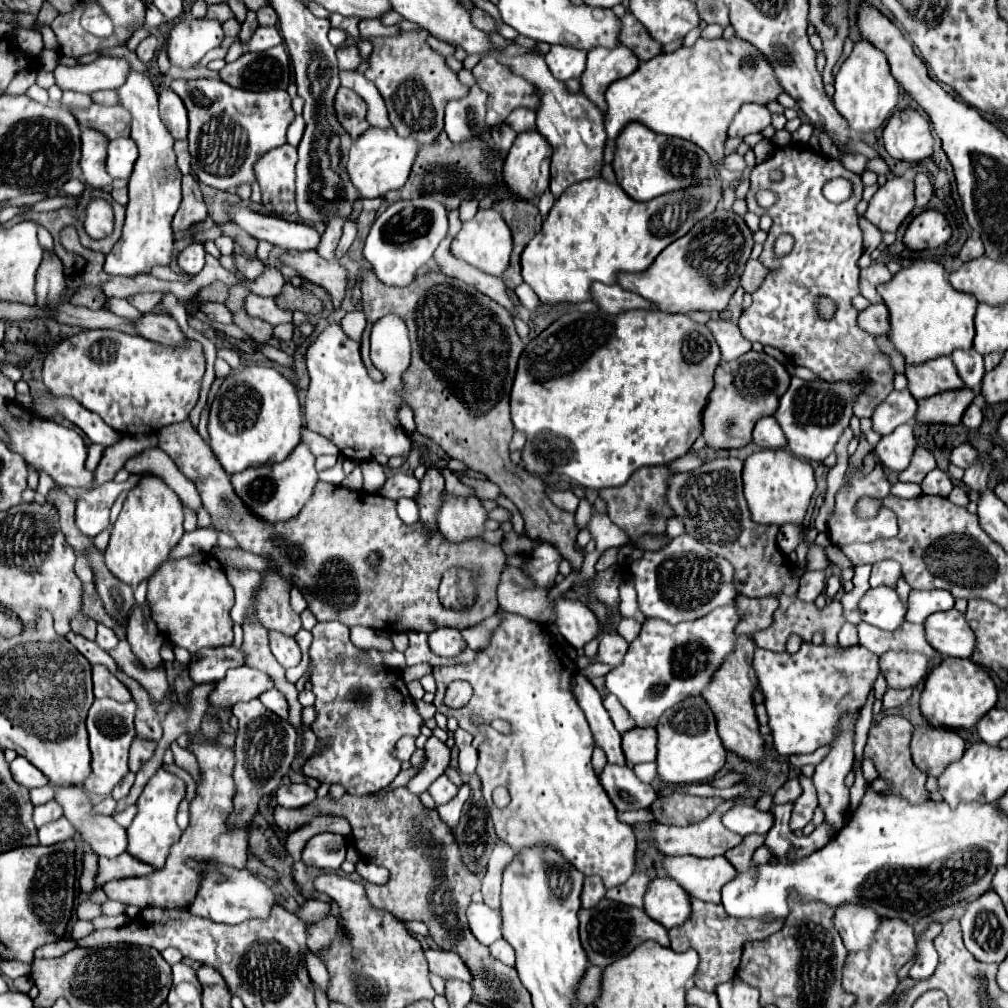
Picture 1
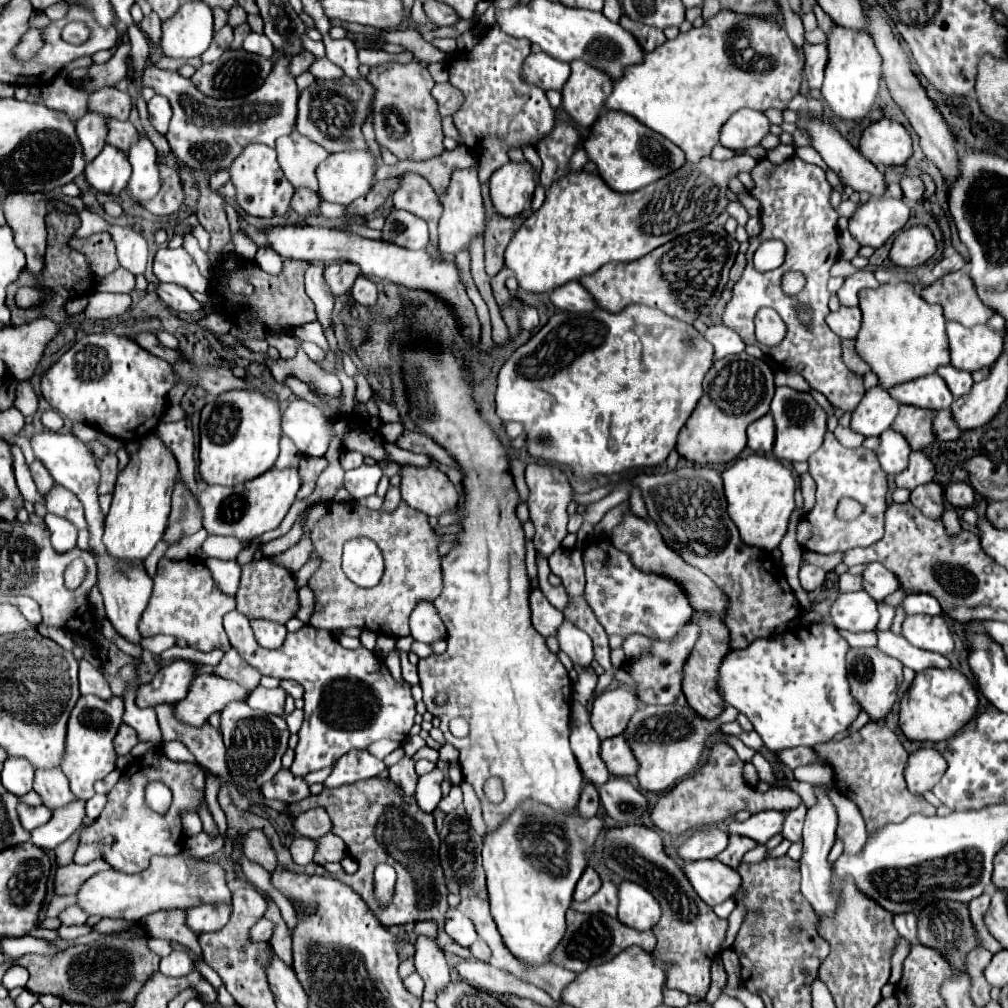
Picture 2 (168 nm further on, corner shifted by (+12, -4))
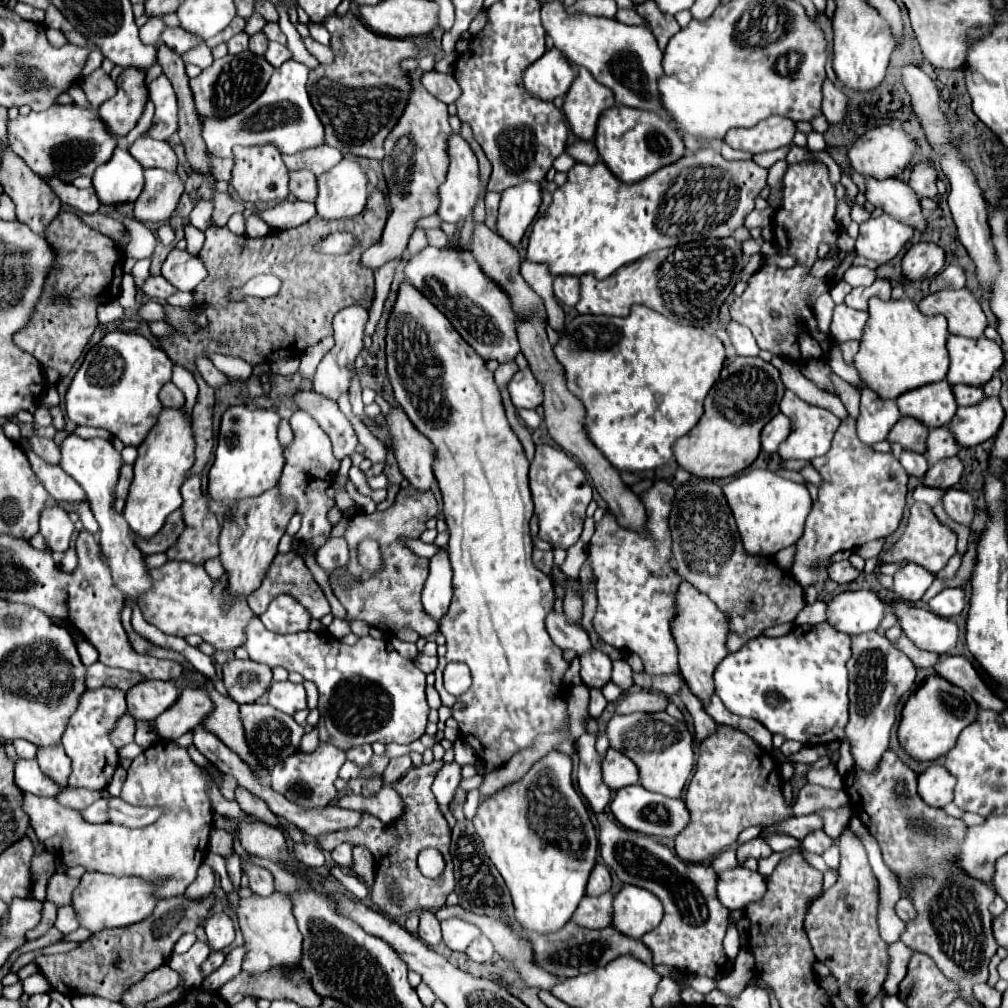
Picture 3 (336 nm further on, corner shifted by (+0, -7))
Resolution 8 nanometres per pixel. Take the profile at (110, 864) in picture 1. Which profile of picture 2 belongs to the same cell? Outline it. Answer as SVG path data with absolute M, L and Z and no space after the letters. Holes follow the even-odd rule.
M96 859L88 865L72 863L72 865L60 867L56 871L56 879L54 879L56 895L76 895L78 889L82 887L82 883L86 883L86 879L90 879L92 875L96 875L100 871L108 871L108 869L112 869L112 867L104 859Z

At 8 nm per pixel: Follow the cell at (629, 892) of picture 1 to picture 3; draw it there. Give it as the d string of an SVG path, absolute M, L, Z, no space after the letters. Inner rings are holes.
M604 892L594 898L584 896L582 902L578 904L578 910L574 912L574 916L570 920L574 924L590 928L590 930L606 928L606 926L610 926L610 918L612 918L612 900L614 900L614 896L610 892Z

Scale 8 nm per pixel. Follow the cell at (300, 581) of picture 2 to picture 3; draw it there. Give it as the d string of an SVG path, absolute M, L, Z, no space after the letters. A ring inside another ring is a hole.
M344 536L328 538L326 544L316 554L316 562L324 570L334 570L334 566L344 566L348 562L348 558L350 558L350 554L348 554L348 544L346 544Z

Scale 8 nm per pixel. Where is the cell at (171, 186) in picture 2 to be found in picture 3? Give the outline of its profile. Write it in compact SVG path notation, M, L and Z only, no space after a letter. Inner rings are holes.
M150 168L144 172L144 190L136 200L134 218L140 222L162 224L166 222L184 192L180 176L166 172L162 168Z

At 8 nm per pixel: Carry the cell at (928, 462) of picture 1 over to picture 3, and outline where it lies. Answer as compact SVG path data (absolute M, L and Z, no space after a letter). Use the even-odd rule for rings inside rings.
M952 456L952 458L946 458L946 460L930 466L922 482L926 486L936 486L936 488L948 490L960 482L962 474L964 474L964 464L960 462L958 456Z

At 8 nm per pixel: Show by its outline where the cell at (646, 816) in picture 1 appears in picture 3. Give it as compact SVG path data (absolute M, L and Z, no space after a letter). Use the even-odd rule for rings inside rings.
M560 750L542 756L514 784L482 798L472 818L476 834L512 894L522 928L550 934L574 914L596 864L598 840L582 798L572 786L572 758Z

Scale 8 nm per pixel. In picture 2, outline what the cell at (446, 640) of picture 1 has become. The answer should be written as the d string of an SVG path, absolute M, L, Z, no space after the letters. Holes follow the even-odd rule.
M418 603L418 607L410 615L410 631L414 641L426 645L432 645L446 637L446 627L440 621L432 603Z

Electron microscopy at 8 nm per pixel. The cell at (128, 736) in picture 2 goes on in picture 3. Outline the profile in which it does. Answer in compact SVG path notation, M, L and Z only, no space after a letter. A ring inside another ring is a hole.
M124 714L118 724L114 726L114 730L110 732L110 740L116 748L122 748L124 744L132 742L134 740L134 732L136 732L136 726L134 726L134 718L130 714Z

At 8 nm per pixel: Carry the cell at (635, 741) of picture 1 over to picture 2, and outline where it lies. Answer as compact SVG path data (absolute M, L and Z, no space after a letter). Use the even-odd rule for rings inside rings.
M624 735L604 739L600 755L602 755L608 771L616 777L630 777L630 775L638 773L638 761Z

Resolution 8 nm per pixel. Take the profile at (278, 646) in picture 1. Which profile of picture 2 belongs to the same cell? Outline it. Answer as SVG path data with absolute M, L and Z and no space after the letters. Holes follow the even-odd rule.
M254 619L252 621L252 631L260 647L264 649L278 649L284 643L286 637L286 627L278 623L266 623L264 619Z

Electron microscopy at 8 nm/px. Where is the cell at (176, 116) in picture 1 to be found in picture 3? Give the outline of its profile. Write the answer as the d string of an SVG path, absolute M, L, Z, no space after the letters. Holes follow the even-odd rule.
M162 74L154 78L148 86L150 90L150 102L154 104L154 118L150 130L144 132L144 136L154 140L168 140L178 130L178 106L176 106L176 94L172 90L170 80Z

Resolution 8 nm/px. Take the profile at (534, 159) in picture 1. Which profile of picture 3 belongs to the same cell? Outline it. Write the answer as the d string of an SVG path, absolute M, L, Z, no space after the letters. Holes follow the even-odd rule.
M522 182L522 186L506 190L500 202L496 232L512 246L518 246L528 226L536 218L540 204L542 204L542 194L538 184Z

